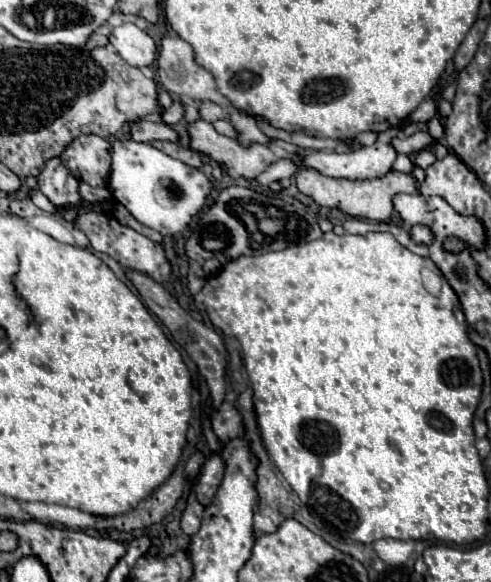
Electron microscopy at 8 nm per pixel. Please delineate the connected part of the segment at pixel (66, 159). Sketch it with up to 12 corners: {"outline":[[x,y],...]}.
{"outline":[[79,135],[61,153],[77,179],[99,187],[111,171],[111,145]]}

